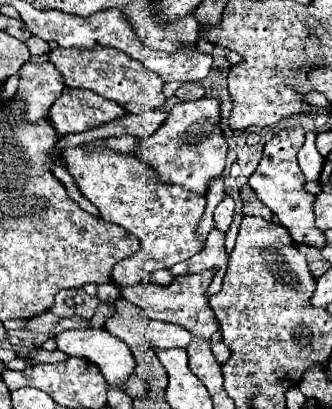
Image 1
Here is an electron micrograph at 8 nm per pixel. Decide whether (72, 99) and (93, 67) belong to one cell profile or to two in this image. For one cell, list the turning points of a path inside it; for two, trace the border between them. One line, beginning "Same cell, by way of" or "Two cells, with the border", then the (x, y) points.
Two cells, with the border (66, 86), (91, 90), (98, 94), (98, 96), (103, 96), (112, 102), (117, 102), (127, 113)

